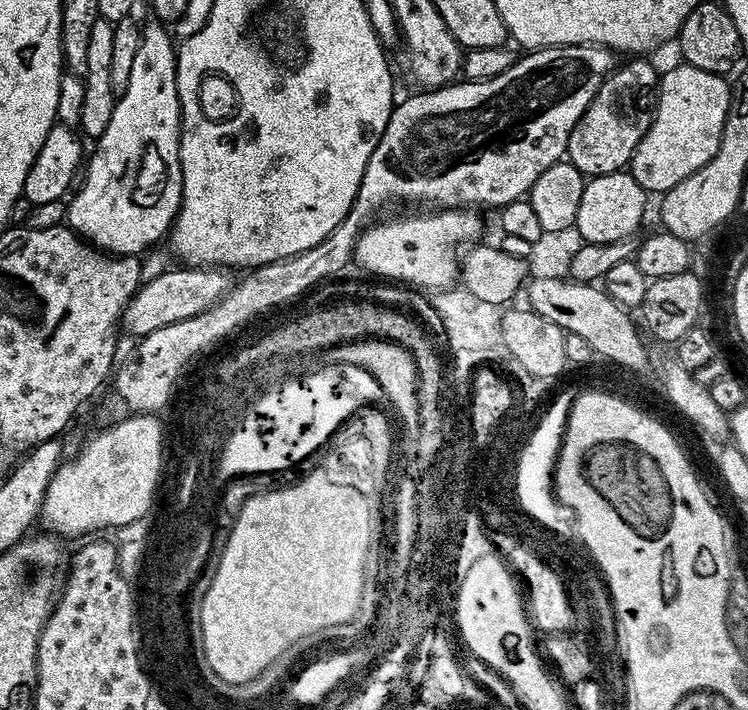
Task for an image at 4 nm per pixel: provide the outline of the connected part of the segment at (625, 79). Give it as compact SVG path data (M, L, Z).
M648 58L629 60L632 60L629 64L621 63L613 68L612 72L604 79L598 94L594 94L586 114L582 114L582 118L578 118L578 122L570 134L566 159L585 178L614 174L627 169L632 163L632 155L638 142L642 142L642 138L647 134L648 128L652 124L652 118L656 114L656 98L660 91L661 73L656 72L655 66L648 61Z

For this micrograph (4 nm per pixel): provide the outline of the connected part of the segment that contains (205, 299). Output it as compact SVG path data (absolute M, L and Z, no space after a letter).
M176 266L173 272L164 272L153 280L145 279L139 290L132 295L130 303L124 307L122 328L129 332L133 338L139 338L158 330L162 326L170 326L174 322L182 322L186 318L194 318L194 314L202 314L210 306L214 306L230 290L228 284L229 273L223 268L215 266Z

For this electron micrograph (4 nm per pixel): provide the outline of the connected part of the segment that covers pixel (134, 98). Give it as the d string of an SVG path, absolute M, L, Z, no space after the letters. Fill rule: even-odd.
M155 18L143 21L140 30L140 41L138 51L134 57L132 69L130 69L130 82L126 82L124 95L119 97L114 106L114 114L110 114L110 126L98 137L100 144L96 148L96 153L92 156L92 161L88 164L88 173L84 176L84 181L80 184L80 189L76 192L76 197L68 204L67 227L71 228L77 236L88 241L89 244L109 253L118 256L135 256L144 254L151 244L156 244L160 239L169 235L170 229L175 221L176 213L180 211L182 197L184 195L184 183L182 182L182 170L180 169L180 99L178 98L178 82L176 81L176 54L178 51L177 41L173 33L168 32L163 23Z

